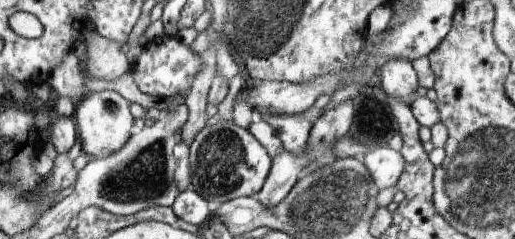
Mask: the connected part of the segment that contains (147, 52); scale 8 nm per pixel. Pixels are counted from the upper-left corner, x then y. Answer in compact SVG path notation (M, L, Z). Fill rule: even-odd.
M166 36L150 40L142 47L140 56L132 65L132 73L134 82L142 93L166 99L177 94L187 95L190 93L192 82L194 82L196 74L200 72L200 68L202 68L200 54L196 54L190 46L182 44L177 36Z

